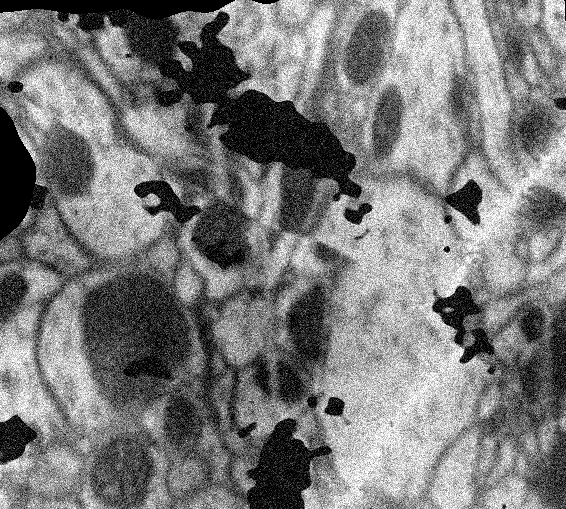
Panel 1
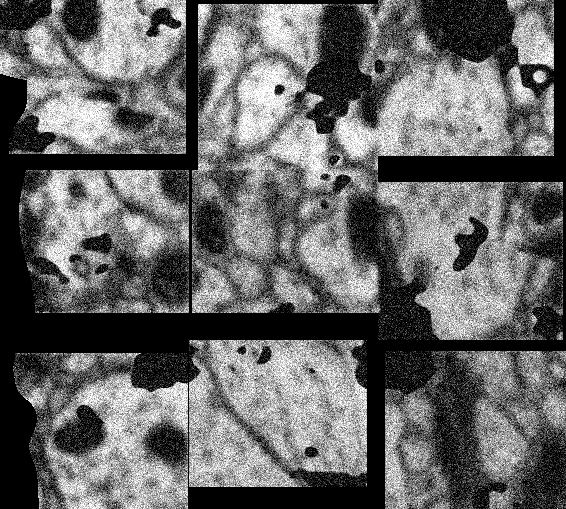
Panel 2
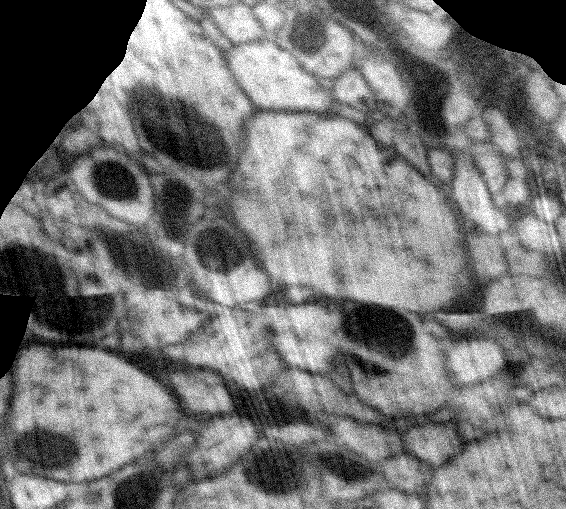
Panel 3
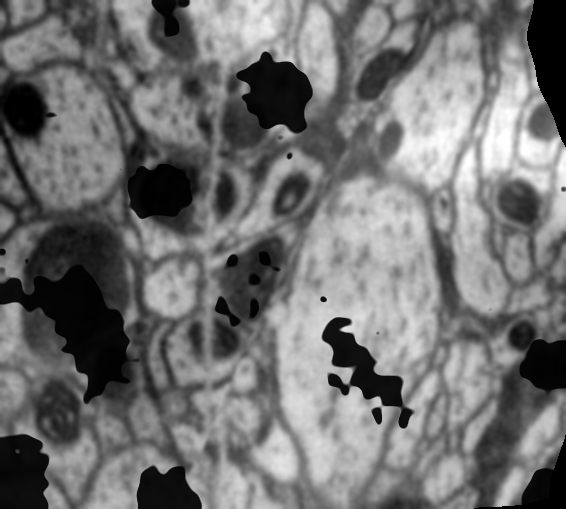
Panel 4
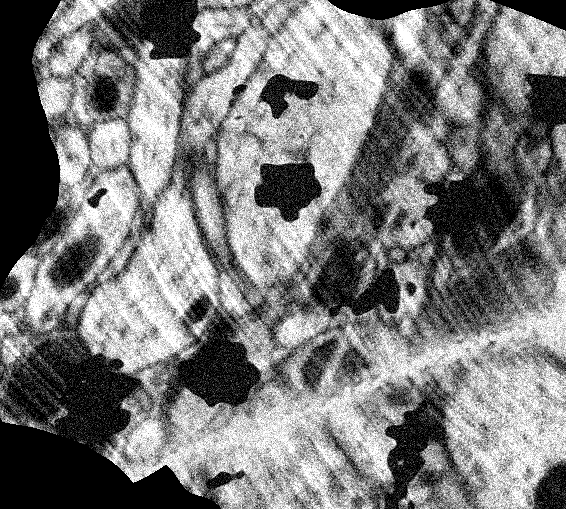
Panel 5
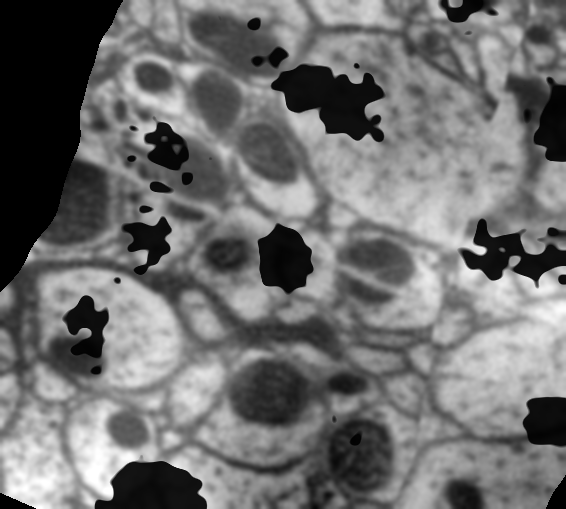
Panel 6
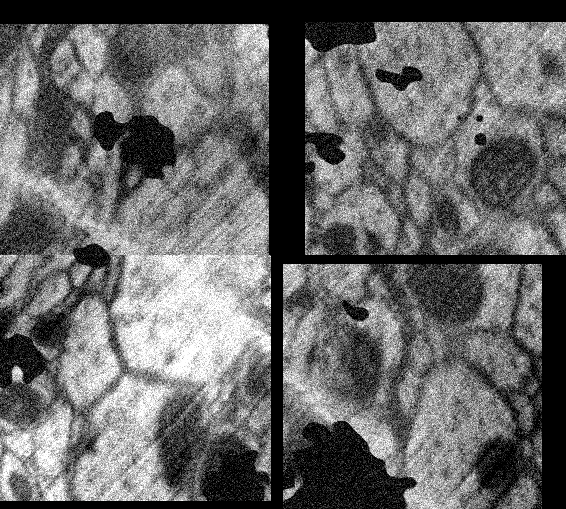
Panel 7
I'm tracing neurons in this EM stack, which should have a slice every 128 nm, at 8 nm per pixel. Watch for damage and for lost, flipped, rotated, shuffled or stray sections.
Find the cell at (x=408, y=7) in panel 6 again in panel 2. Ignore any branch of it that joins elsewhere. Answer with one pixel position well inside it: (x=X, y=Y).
(x=539, y=146)

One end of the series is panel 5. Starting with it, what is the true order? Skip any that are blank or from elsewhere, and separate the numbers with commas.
5, 4, 1, 7, 6, 3, 2

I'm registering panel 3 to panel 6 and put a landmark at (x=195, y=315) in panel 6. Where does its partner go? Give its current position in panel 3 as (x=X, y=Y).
(x=205, y=397)

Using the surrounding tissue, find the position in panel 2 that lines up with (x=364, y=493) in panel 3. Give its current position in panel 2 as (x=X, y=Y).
(x=210, y=267)

